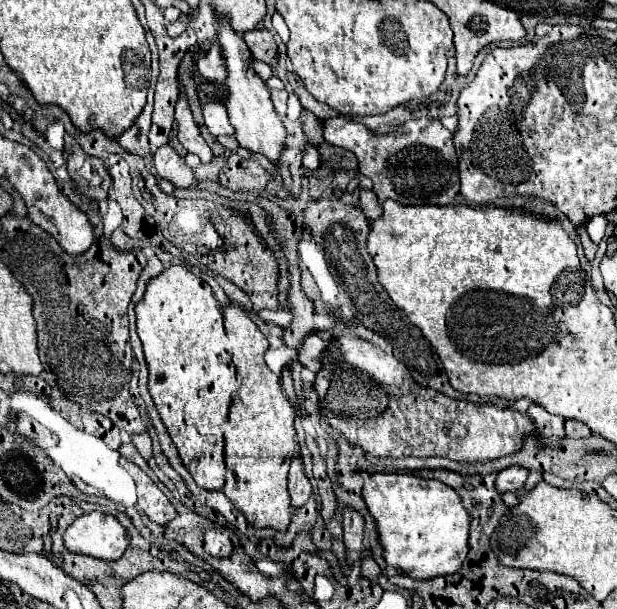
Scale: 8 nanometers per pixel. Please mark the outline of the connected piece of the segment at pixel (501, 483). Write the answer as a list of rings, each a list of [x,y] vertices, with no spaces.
[[[517,465],[507,467],[507,469],[503,469],[503,471],[499,471],[499,473],[497,473],[495,489],[497,489],[499,493],[517,491],[517,489],[521,489],[521,487],[523,487],[523,483],[525,483],[527,475],[529,475],[529,471],[525,471],[523,467],[517,467]]]

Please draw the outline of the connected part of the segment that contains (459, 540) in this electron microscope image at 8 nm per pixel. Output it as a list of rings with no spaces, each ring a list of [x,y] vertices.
[[[373,473],[365,481],[361,497],[375,519],[387,565],[423,581],[459,571],[469,553],[469,515],[451,487],[437,479],[405,473]]]

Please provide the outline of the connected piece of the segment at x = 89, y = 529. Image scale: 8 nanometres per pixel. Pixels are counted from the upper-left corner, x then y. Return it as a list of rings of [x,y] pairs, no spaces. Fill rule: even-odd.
[[[91,511],[81,515],[63,533],[69,553],[91,555],[101,561],[117,561],[129,547],[125,529],[113,515]]]

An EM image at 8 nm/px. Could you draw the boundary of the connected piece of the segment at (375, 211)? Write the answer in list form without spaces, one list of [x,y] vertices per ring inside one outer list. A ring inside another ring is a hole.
[[[361,189],[359,191],[359,207],[369,217],[369,221],[381,217],[381,203],[377,201],[375,193],[369,191],[369,189]]]

